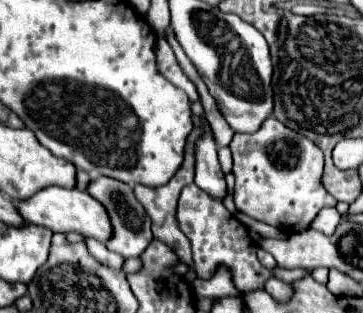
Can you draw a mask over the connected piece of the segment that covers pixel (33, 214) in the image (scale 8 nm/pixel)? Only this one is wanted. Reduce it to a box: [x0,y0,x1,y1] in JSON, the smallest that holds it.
[17,186,111,242]

